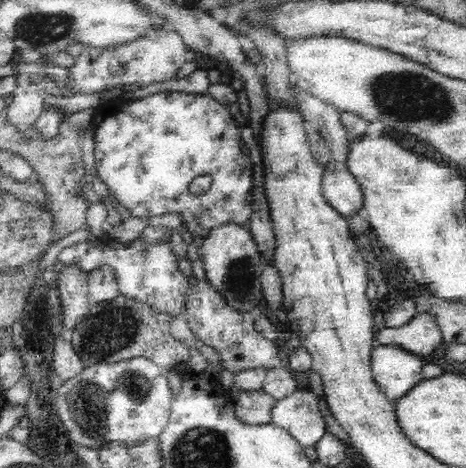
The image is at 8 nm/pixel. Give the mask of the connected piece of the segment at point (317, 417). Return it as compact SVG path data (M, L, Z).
M298 390L275 402L271 422L287 430L303 448L313 446L327 433L318 397L308 390Z

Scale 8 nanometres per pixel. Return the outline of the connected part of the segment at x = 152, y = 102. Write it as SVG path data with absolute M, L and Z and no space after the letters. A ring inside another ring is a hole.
M165 91L146 96L144 98L131 101L130 104L124 106L119 111L111 112L105 117L97 126L96 133L94 134L94 156L95 156L95 169L97 175L101 181L108 187L110 193L114 195L114 199L117 203L126 208L131 216L138 218L148 219L150 216L160 216L160 214L176 213L182 219L184 227L187 231L191 232L192 237L194 234L206 238L208 232L220 224L226 224L226 222L234 222L235 224L248 224L249 216L252 212L250 206L252 206L252 197L250 197L250 190L252 190L252 162L248 148L244 145L242 140L241 129L235 121L229 111L230 105L222 104L217 100L214 100L210 94L194 94L182 91ZM198 176L210 176L212 178L213 190L204 194L196 195L192 194L188 190L190 182L193 182L194 178Z

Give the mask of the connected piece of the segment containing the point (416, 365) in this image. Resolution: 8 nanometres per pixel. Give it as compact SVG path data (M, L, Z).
M378 345L372 350L372 374L385 397L394 402L425 378L422 377L424 362L420 356L406 352L394 345Z

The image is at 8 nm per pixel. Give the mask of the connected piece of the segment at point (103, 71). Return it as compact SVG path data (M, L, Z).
M174 30L158 32L156 38L142 38L132 44L122 44L114 50L84 50L78 55L76 66L70 70L74 84L66 90L80 93L98 93L104 89L123 88L125 84L140 86L162 82L176 76L178 69L186 62L189 51L183 38Z

